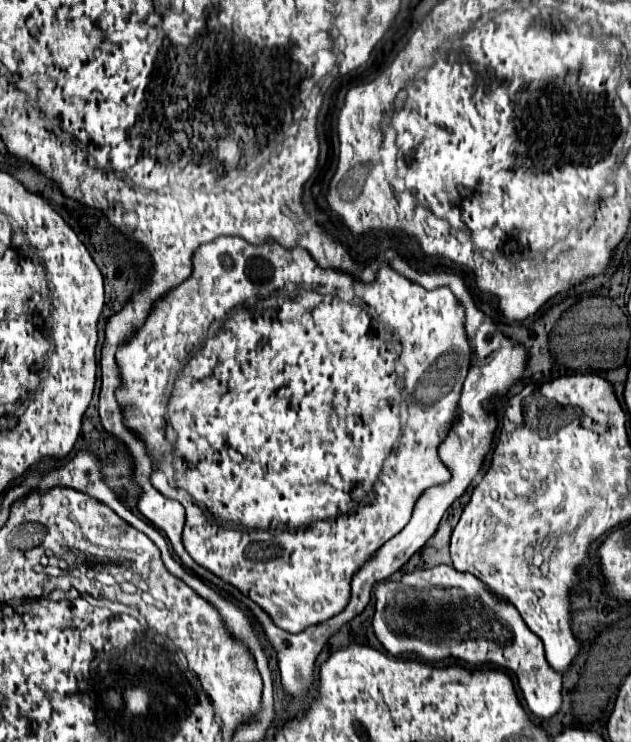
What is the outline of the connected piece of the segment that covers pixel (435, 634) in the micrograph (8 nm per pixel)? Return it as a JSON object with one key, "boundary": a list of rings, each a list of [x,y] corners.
{"boundary":[[[437,565],[433,569],[421,569],[403,575],[399,583],[383,581],[375,587],[375,617],[373,631],[379,643],[393,657],[401,655],[417,655],[427,663],[439,663],[445,659],[465,661],[469,665],[481,667],[491,665],[503,671],[509,671],[517,677],[517,685],[521,689],[523,701],[527,709],[539,719],[551,719],[561,707],[561,675],[557,675],[543,653],[541,639],[525,627],[525,621],[509,607],[509,603],[497,603],[489,591],[481,587],[481,581],[471,573],[459,573],[451,565]]]}

